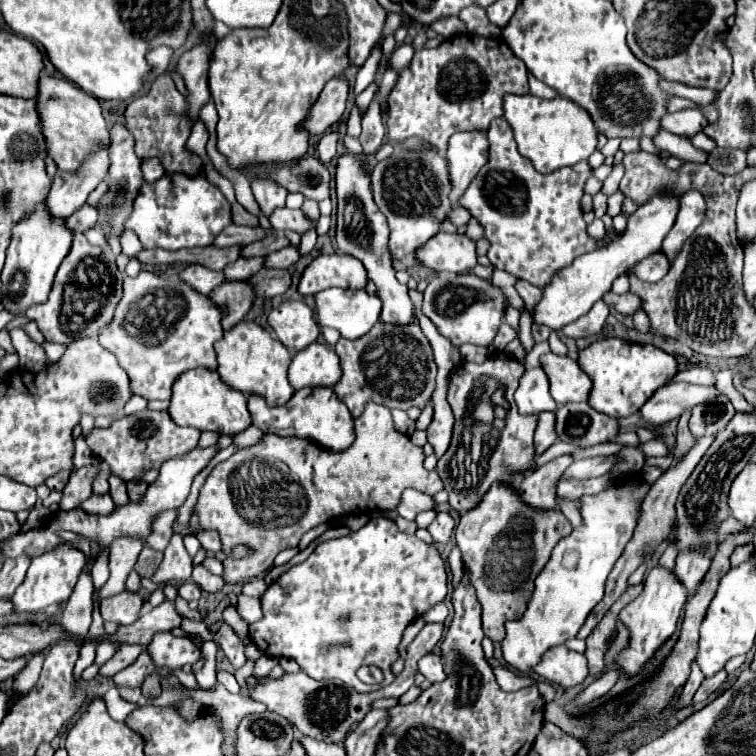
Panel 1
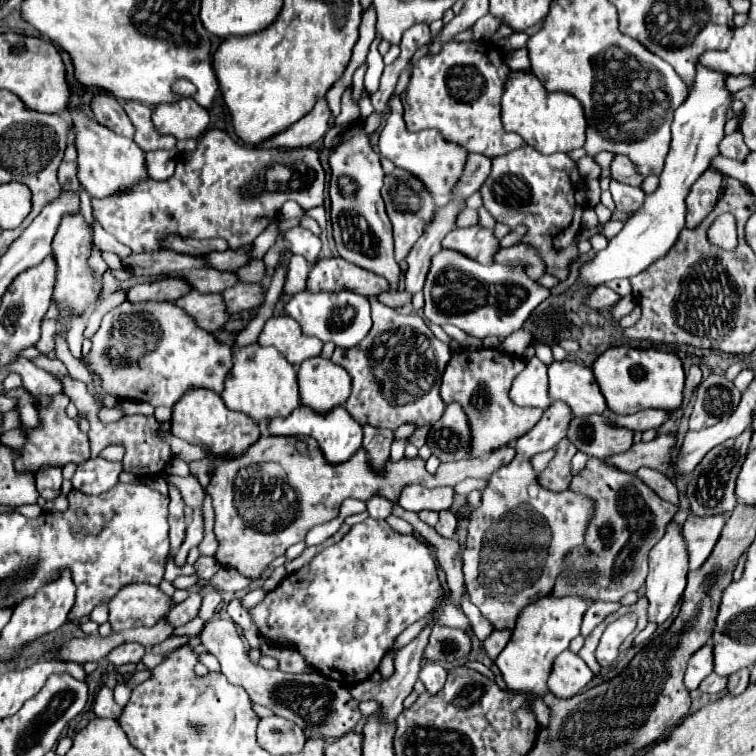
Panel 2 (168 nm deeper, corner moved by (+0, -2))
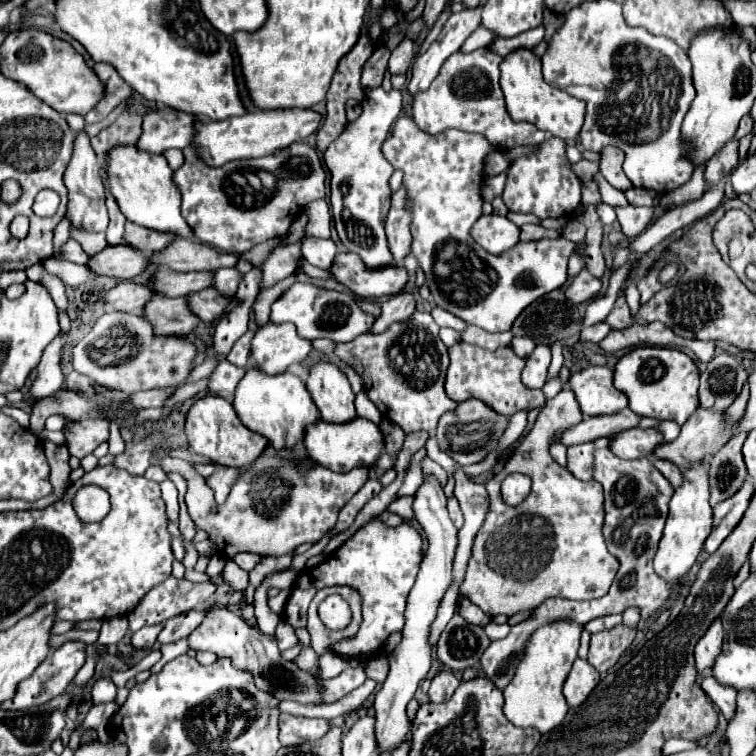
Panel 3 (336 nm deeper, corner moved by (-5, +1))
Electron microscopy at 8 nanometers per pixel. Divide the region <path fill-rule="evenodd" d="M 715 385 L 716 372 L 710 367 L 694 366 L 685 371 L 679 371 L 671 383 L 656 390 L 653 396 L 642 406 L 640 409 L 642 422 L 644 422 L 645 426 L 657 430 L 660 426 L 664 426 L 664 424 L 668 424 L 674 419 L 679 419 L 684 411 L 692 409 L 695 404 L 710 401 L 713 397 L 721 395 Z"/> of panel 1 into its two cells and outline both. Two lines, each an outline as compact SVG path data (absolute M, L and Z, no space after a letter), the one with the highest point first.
M694 366L685 371L679 371L673 381L685 381L701 386L715 387L716 372L710 367Z
M671 381L667 386L654 392L640 409L640 416L645 426L657 430L668 422L679 419L684 411L695 404L710 401L721 392L717 387L701 386L685 381Z

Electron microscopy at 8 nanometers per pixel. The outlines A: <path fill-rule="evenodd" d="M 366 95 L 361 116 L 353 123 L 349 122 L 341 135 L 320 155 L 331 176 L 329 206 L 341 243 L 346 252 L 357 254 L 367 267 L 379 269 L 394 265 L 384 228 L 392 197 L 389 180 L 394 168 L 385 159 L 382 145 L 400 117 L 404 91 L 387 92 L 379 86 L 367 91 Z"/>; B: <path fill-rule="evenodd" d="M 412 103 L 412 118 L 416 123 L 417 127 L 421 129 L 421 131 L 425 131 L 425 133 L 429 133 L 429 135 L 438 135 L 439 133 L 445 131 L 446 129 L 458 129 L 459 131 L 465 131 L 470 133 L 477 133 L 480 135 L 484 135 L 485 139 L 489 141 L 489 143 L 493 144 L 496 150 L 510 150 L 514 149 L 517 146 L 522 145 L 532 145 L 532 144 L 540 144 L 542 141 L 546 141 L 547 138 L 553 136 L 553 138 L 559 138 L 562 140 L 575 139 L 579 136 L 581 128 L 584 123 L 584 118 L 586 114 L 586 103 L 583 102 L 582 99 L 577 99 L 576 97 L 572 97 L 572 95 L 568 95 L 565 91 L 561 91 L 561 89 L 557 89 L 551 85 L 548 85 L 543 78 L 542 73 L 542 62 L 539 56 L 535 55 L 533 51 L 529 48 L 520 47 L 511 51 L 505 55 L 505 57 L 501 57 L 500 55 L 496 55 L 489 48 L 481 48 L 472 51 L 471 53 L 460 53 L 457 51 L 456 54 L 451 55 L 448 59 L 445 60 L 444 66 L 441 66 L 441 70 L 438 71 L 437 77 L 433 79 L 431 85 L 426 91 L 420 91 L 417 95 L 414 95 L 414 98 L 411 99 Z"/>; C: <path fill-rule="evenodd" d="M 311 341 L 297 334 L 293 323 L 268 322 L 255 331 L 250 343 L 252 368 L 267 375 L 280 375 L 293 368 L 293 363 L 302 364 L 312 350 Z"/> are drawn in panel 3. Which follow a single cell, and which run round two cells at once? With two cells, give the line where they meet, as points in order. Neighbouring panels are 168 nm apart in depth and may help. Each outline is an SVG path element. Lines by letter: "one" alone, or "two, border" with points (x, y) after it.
A: one
B: two, border (503, 57), (498, 66), (499, 85), (508, 114), (514, 120), (532, 122), (549, 136)
C: one

